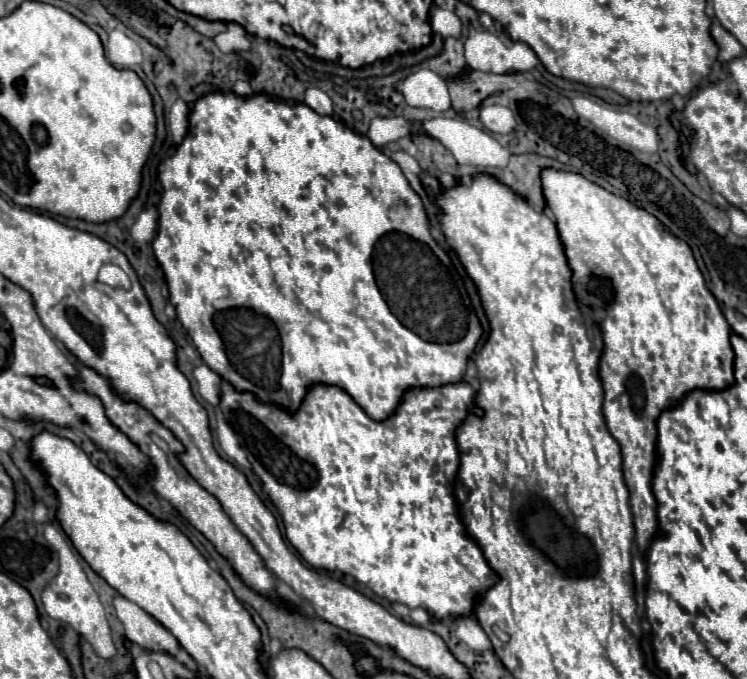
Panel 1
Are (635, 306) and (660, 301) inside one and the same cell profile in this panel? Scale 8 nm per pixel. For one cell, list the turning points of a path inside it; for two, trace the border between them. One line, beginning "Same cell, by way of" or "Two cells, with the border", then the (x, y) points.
Same cell, by way of (646, 306)

